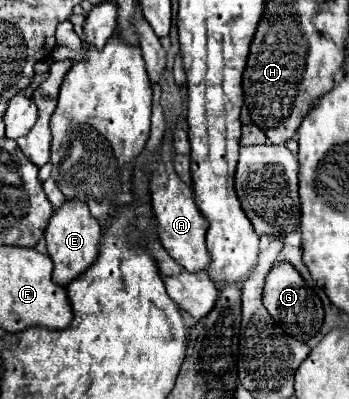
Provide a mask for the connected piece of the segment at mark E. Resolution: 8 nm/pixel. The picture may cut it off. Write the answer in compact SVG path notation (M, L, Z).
M67 200L63 208L57 208L49 220L45 240L47 250L53 260L53 280L59 286L67 286L75 278L79 278L99 256L99 244L101 244L101 224L89 214L87 204L81 200Z

